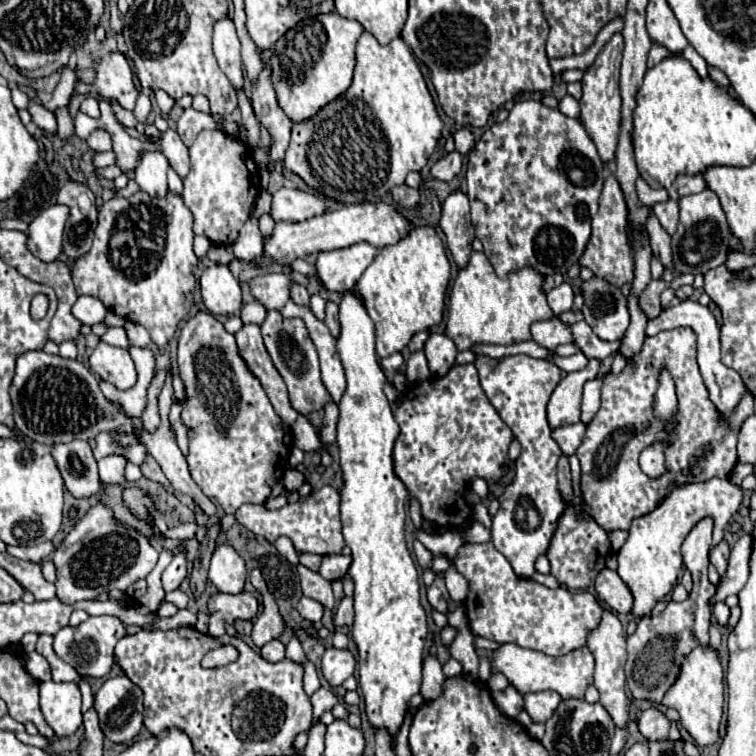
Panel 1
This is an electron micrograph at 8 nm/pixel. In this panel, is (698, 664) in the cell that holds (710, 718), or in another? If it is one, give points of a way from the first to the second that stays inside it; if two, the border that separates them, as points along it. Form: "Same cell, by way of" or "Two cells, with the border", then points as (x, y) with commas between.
Same cell, by way of (702, 681)

